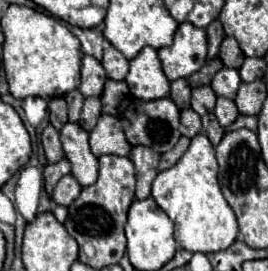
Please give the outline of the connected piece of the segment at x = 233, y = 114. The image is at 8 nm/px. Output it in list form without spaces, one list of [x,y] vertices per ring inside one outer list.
[[[217,98],[215,116],[217,116],[217,120],[219,120],[221,126],[229,126],[239,116],[239,110],[237,110],[237,106],[235,106],[233,100],[229,100],[229,98]]]

